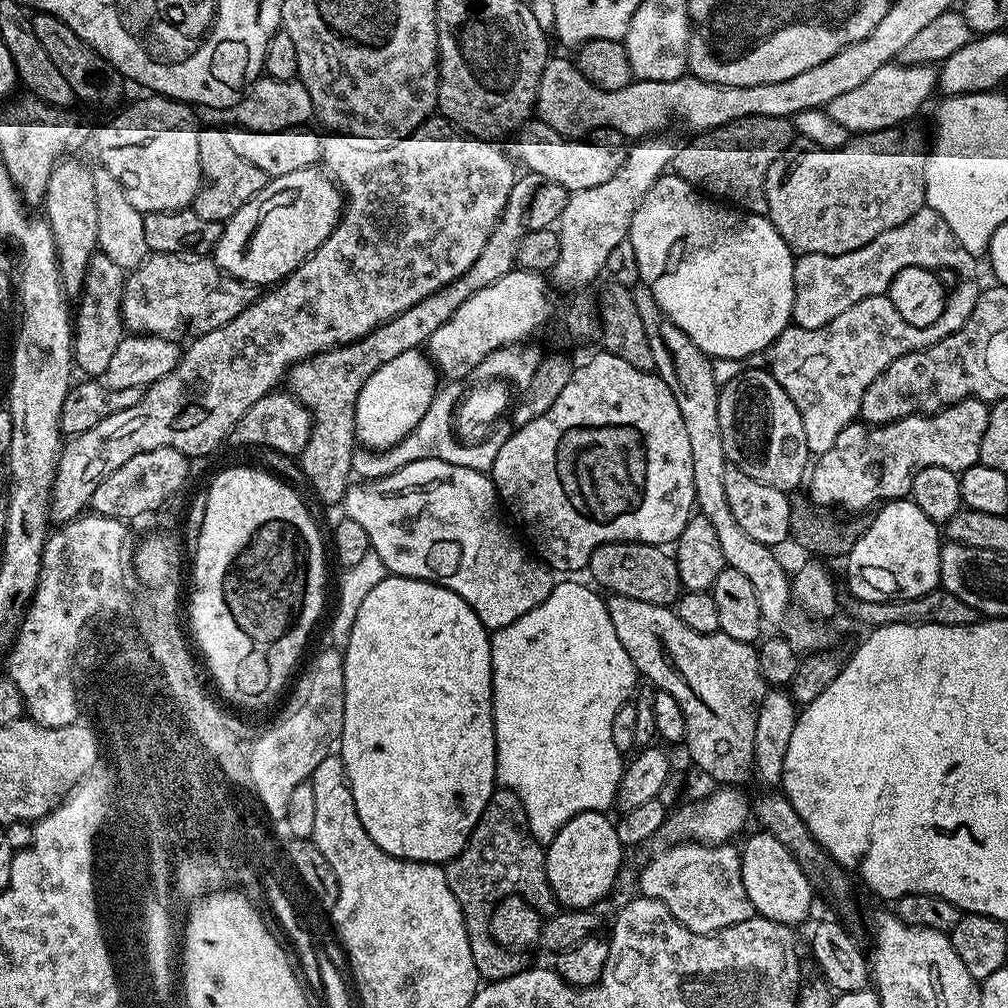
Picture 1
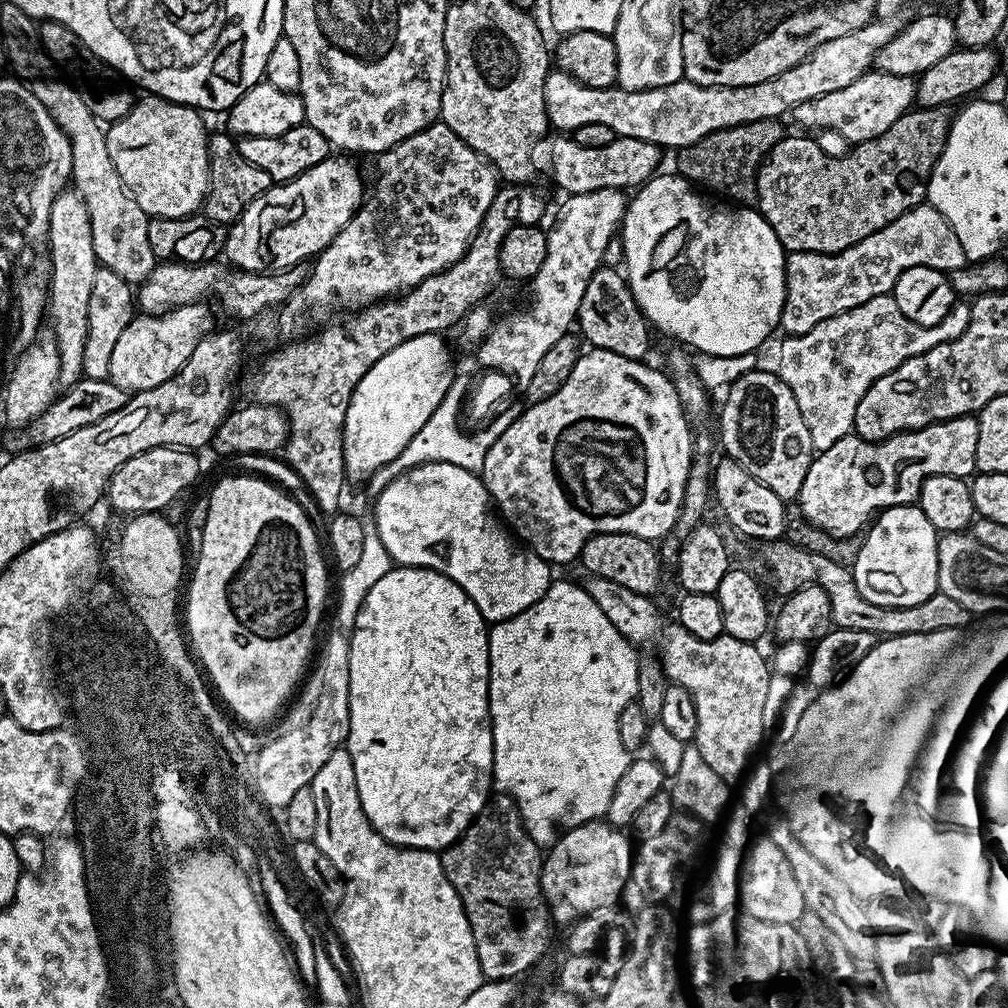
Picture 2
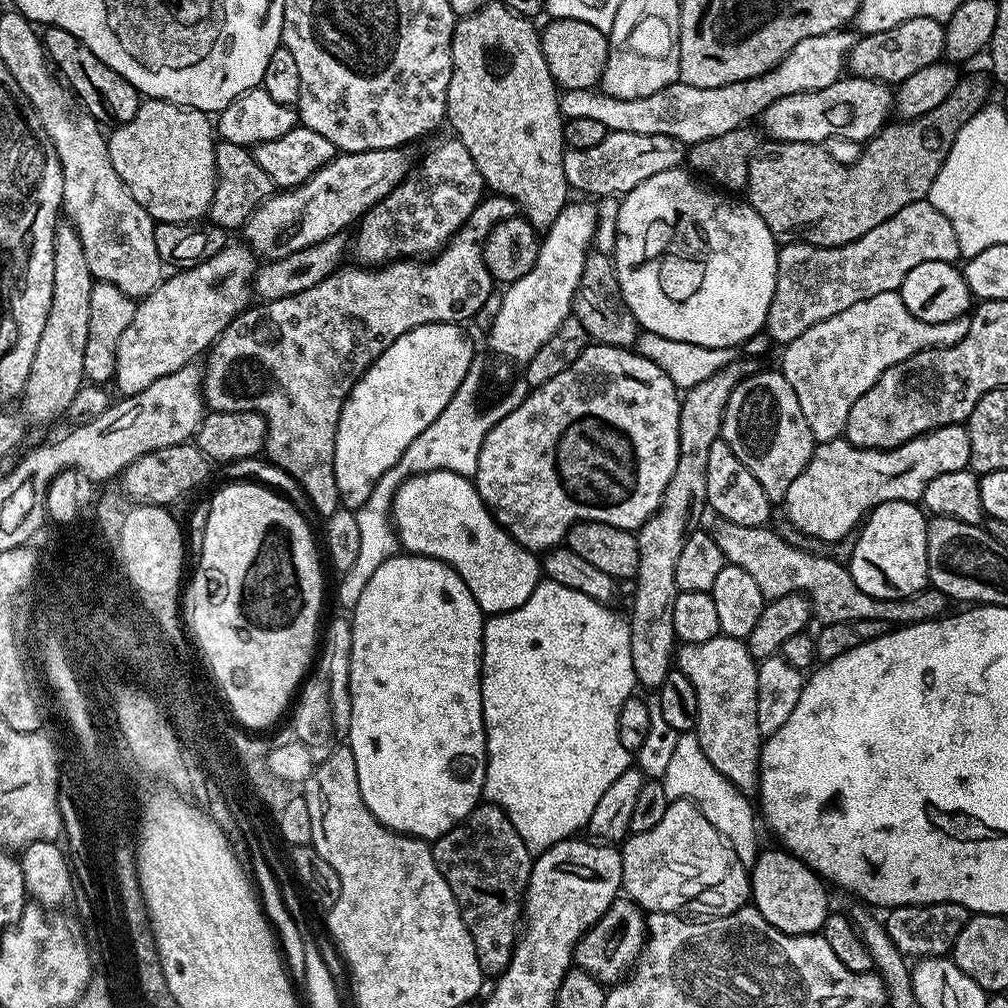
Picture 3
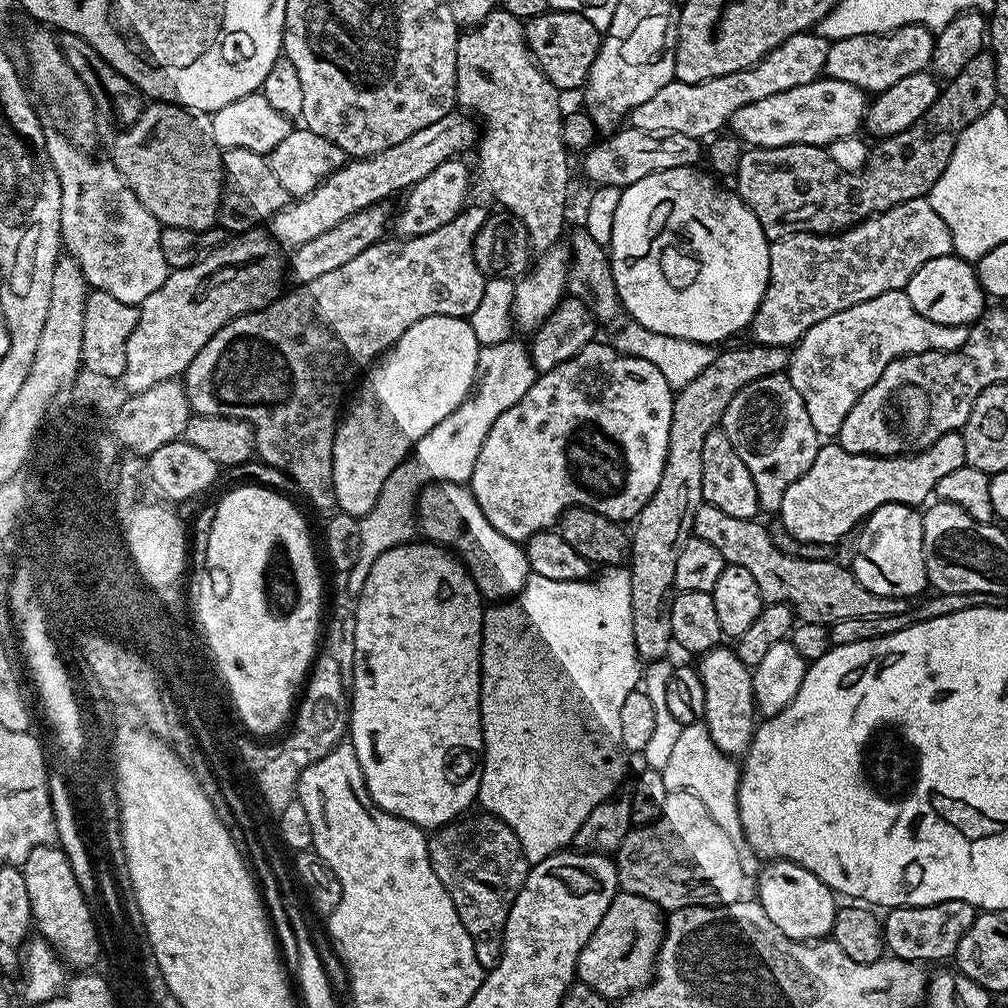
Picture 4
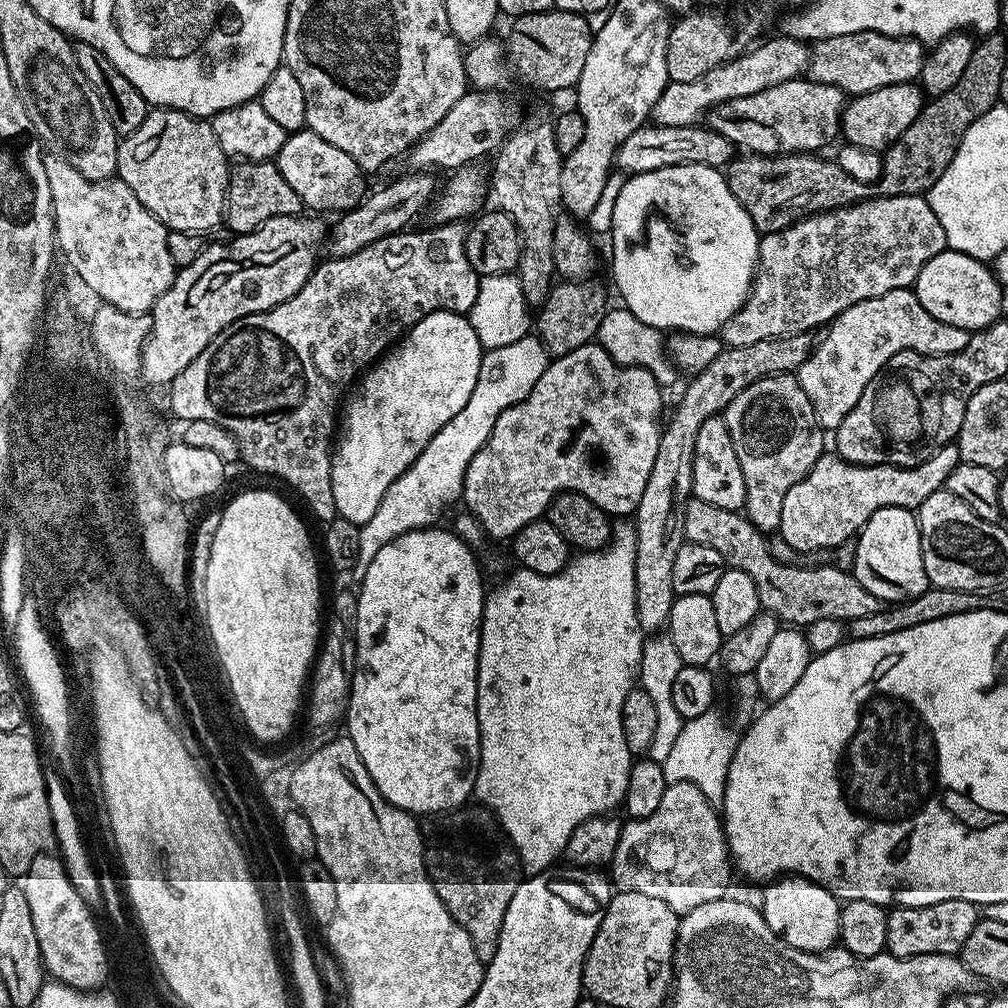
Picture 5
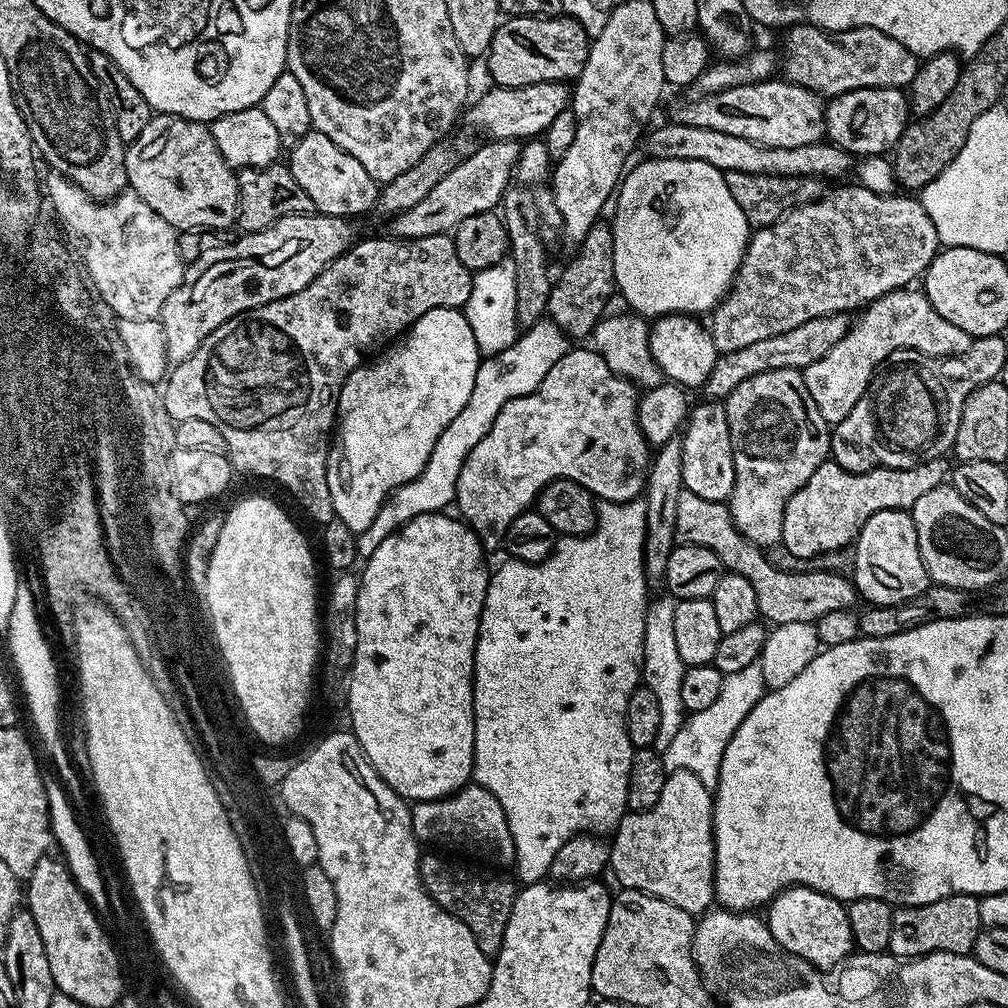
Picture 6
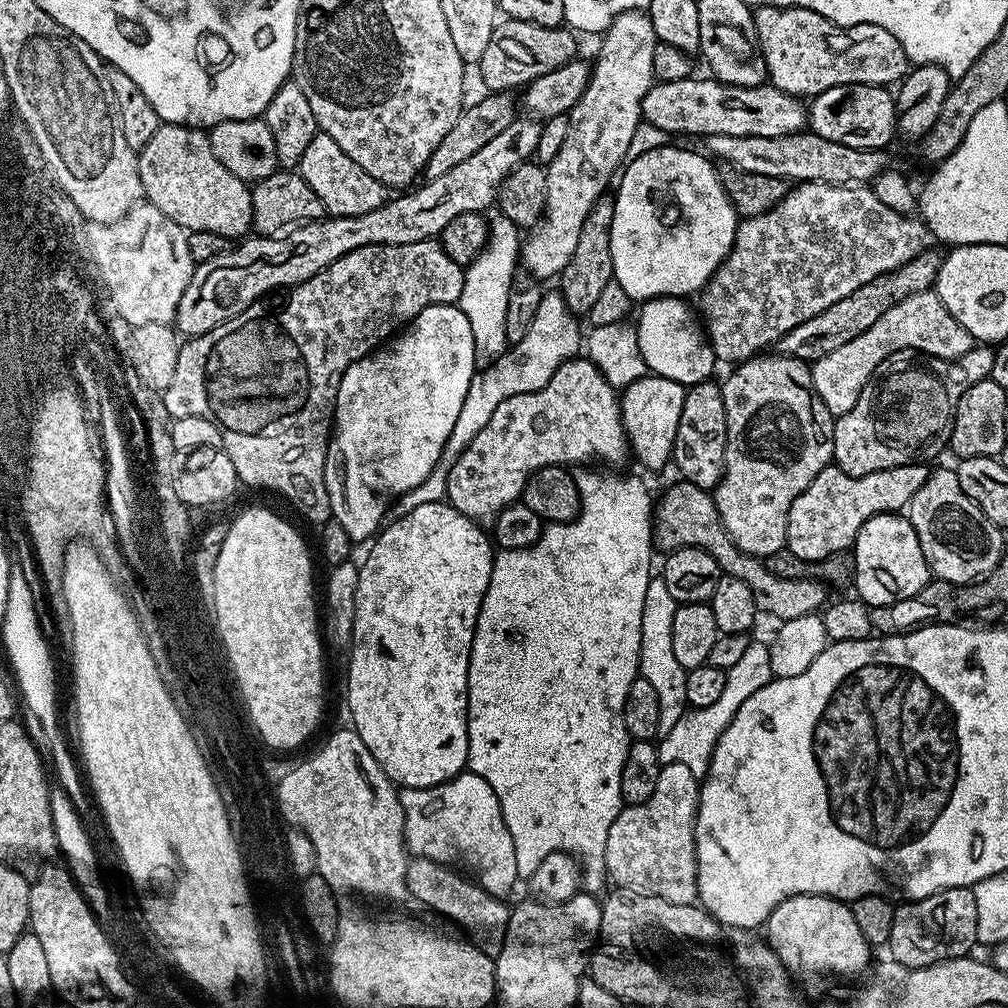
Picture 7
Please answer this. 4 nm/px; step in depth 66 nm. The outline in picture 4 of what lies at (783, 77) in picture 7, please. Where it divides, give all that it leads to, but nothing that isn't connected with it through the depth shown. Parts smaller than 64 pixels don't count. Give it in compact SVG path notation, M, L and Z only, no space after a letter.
M907 24L893 32L858 34L854 38L833 40L823 75L829 80L850 82L850 86L858 86L865 94L885 92L894 86L894 82L902 82L902 78L925 71L931 65L935 41L933 29L921 24Z

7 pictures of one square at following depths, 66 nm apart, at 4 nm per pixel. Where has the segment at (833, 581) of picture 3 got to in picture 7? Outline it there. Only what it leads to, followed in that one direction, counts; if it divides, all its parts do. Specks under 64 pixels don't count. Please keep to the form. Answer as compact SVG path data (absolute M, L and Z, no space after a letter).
M682 478L677 479L677 484L670 485L655 501L652 539L655 547L664 548L665 553L675 552L677 548L706 550L706 554L716 559L723 575L739 578L749 588L750 594L754 594L757 613L777 616L777 621L811 616L819 613L829 603L829 589L819 580L778 578L778 574L770 574L767 563L761 557L738 550L738 546L734 546L730 534L726 534L722 526L713 493Z

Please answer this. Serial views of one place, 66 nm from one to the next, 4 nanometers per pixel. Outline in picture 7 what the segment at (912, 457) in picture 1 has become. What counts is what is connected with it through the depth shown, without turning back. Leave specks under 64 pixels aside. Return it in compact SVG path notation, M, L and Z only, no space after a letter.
M924 462L894 466L865 476L851 476L835 466L822 469L818 478L814 478L814 482L810 482L810 486L806 486L798 498L794 498L794 506L790 506L790 518L786 526L787 551L798 554L798 558L803 560L821 560L830 554L849 551L855 545L862 526L870 518L881 516L883 512L896 514L907 509L914 494L918 494L918 486L926 482L929 471L929 465Z

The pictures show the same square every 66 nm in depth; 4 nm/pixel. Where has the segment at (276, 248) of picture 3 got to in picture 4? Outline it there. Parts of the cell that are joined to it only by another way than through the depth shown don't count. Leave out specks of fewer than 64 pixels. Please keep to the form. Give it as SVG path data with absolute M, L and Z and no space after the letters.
M453 110L446 118L438 118L438 122L430 122L430 126L418 130L418 134L410 134L410 138L398 142L398 146L390 146L373 156L349 159L310 194L293 199L281 212L273 214L270 235L280 246L310 242L310 238L318 238L318 234L338 226L342 218L350 218L350 214L358 214L358 210L366 210L366 206L391 201L395 192L407 193L409 188L422 182L430 170L442 166L442 162L457 159L464 154L460 152L475 149L477 144L477 121L463 111Z

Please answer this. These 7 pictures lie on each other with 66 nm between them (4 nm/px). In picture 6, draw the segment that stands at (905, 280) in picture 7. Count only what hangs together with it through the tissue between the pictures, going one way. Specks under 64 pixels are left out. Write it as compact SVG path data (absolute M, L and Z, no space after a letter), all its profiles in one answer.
M835 312L822 318L810 318L810 322L802 322L802 326L786 330L786 334L774 334L774 338L762 338L751 346L742 346L742 350L720 354L709 380L702 387L703 395L708 398L727 398L735 388L742 386L742 382L746 382L746 378L754 378L754 374L766 374L770 370L787 368L803 370L806 366L818 362L818 358L830 354L830 350L834 350L834 346L842 342L849 327L849 313Z

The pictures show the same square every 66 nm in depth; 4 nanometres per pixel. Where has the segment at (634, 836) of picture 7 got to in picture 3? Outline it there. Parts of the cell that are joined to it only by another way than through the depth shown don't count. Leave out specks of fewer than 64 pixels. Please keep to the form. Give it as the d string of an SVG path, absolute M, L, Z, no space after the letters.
M689 800L671 801L662 822L650 830L633 832L620 848L622 858L622 892L649 912L675 912L692 918L729 916L745 907L750 900L750 872L738 860L738 855L706 820L702 810Z

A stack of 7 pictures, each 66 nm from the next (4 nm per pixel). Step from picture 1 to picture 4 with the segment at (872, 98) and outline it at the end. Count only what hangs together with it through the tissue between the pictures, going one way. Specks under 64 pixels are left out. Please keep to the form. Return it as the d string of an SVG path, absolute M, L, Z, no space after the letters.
M821 78L806 82L806 86L794 86L794 90L782 90L782 94L770 94L770 98L759 102L750 102L750 106L742 106L742 110L734 110L730 132L737 140L754 148L791 144L826 146L838 138L857 135L869 107L869 97L858 86Z

